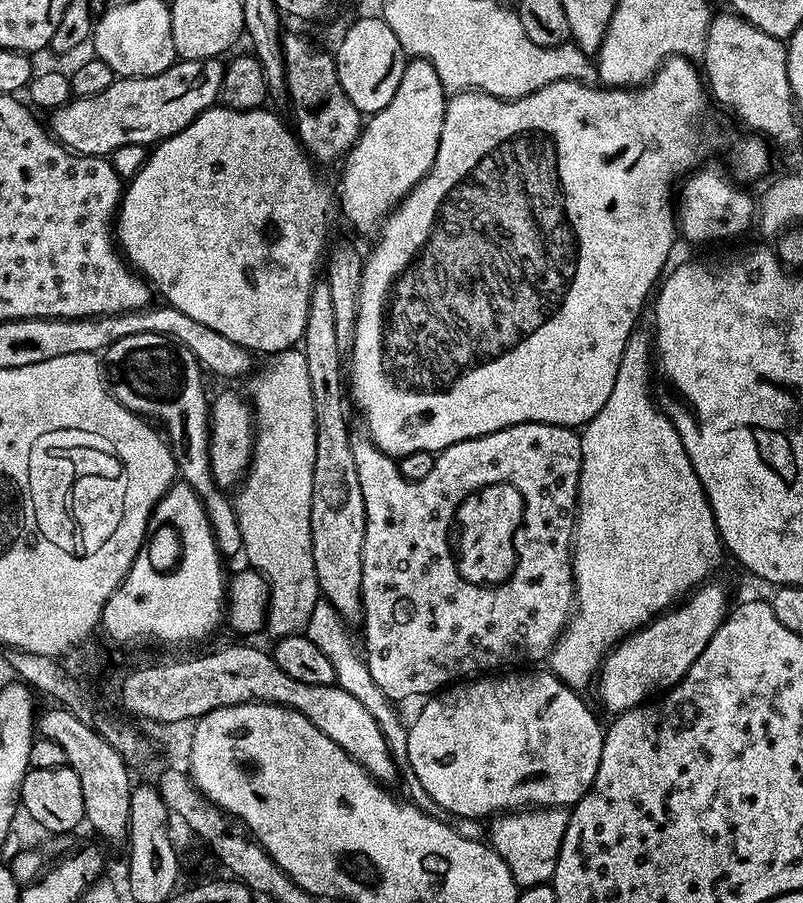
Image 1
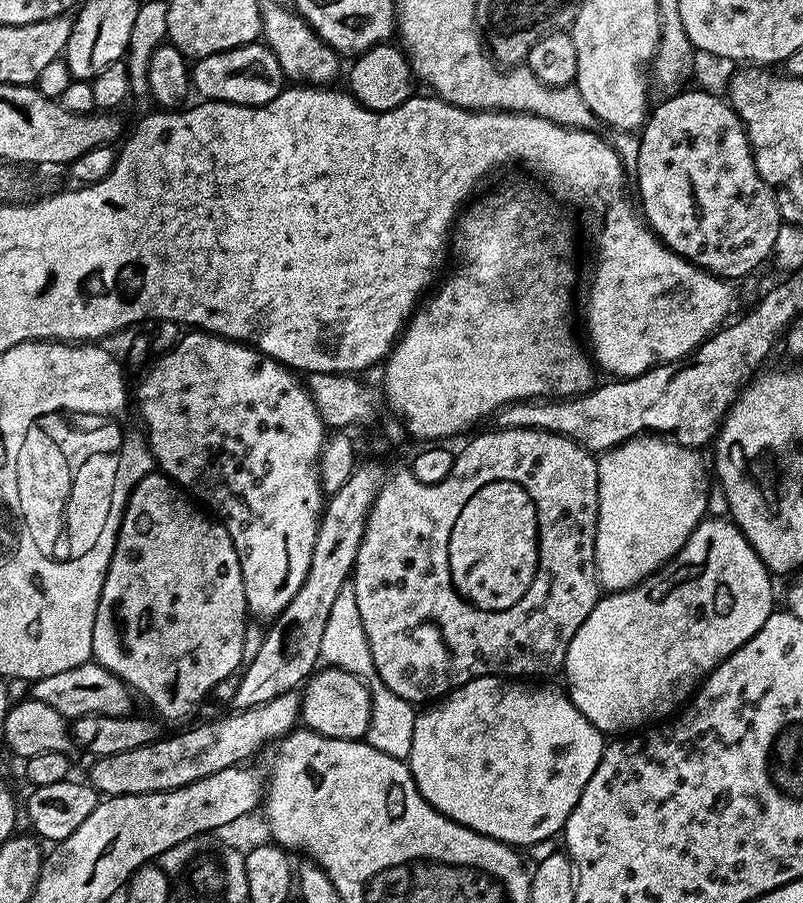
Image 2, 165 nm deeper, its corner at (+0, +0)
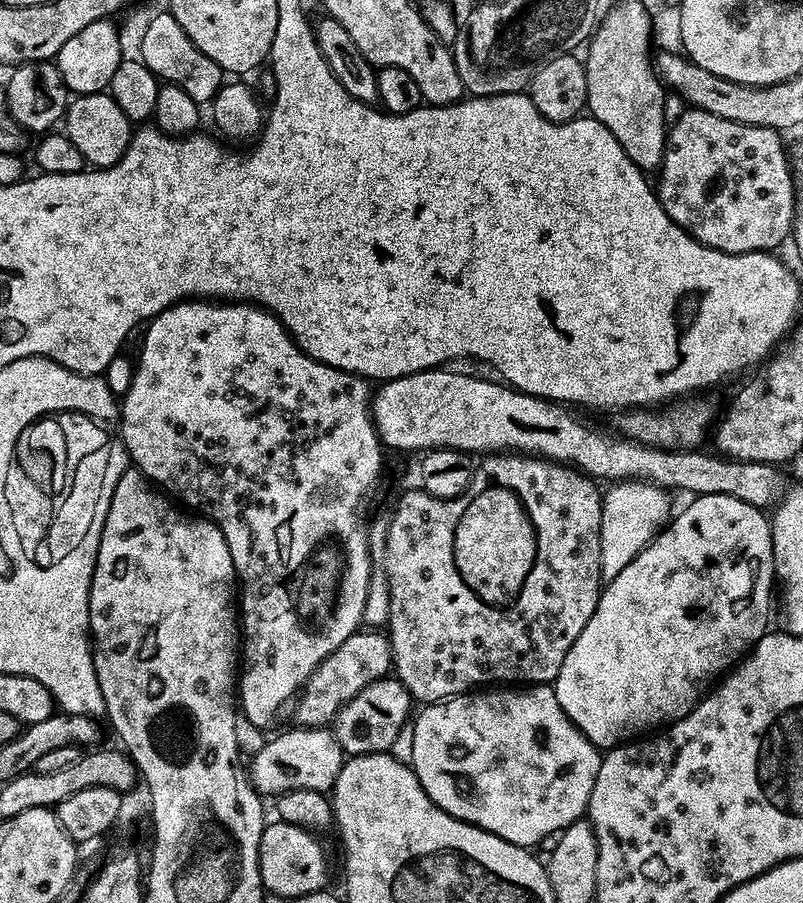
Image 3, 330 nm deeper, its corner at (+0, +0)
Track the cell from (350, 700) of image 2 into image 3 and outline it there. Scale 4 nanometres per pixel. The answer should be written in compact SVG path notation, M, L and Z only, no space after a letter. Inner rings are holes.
M385 678L370 682L370 686L354 694L354 698L350 698L350 702L346 702L342 710L338 710L334 735L340 743L340 749L348 756L388 752L394 746L394 738L398 738L402 726L409 723L412 707L414 708L412 696L400 680Z

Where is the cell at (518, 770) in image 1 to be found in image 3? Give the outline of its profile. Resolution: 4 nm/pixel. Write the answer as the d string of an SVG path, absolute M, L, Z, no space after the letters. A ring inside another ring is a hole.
M552 684L504 686L499 690L469 690L461 695L452 696L449 700L437 700L435 704L421 707L419 710L421 712L415 713L412 724L414 754L410 767L416 773L422 790L426 790L428 797L446 814L459 820L465 820L467 824L473 824L475 828L486 830L506 842L517 844L519 848L531 849L533 846L539 845L542 838L563 832L574 821L581 819L587 813L590 794L594 790L594 778L598 778L602 752L577 730L574 722L570 722L566 710L562 710L562 706L558 702L556 689Z

